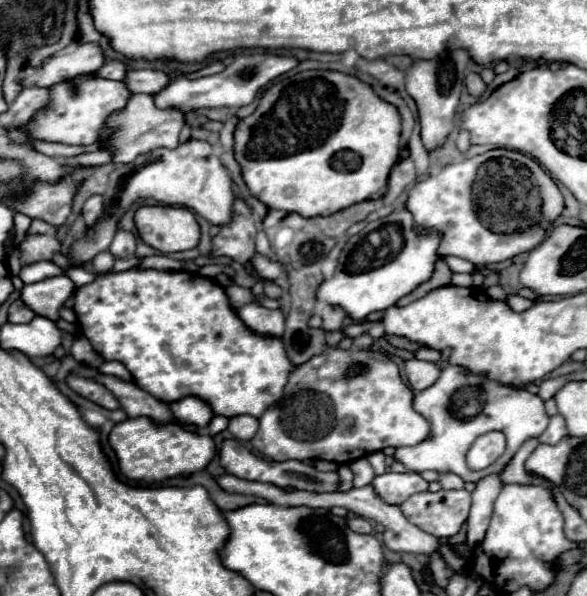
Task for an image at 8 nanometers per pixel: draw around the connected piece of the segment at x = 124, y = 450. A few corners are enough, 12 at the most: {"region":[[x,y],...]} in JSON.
{"region":[[129,418],[109,432],[127,480],[203,470],[205,432]]}

